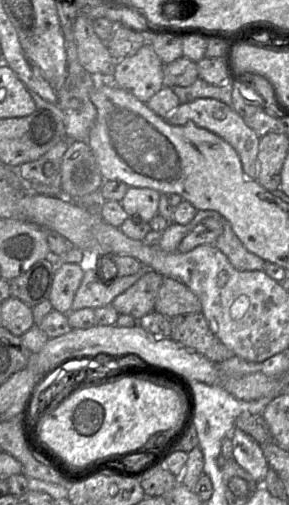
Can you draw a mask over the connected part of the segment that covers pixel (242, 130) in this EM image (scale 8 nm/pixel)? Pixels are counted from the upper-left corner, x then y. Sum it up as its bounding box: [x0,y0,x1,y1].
[166,98,260,180]

